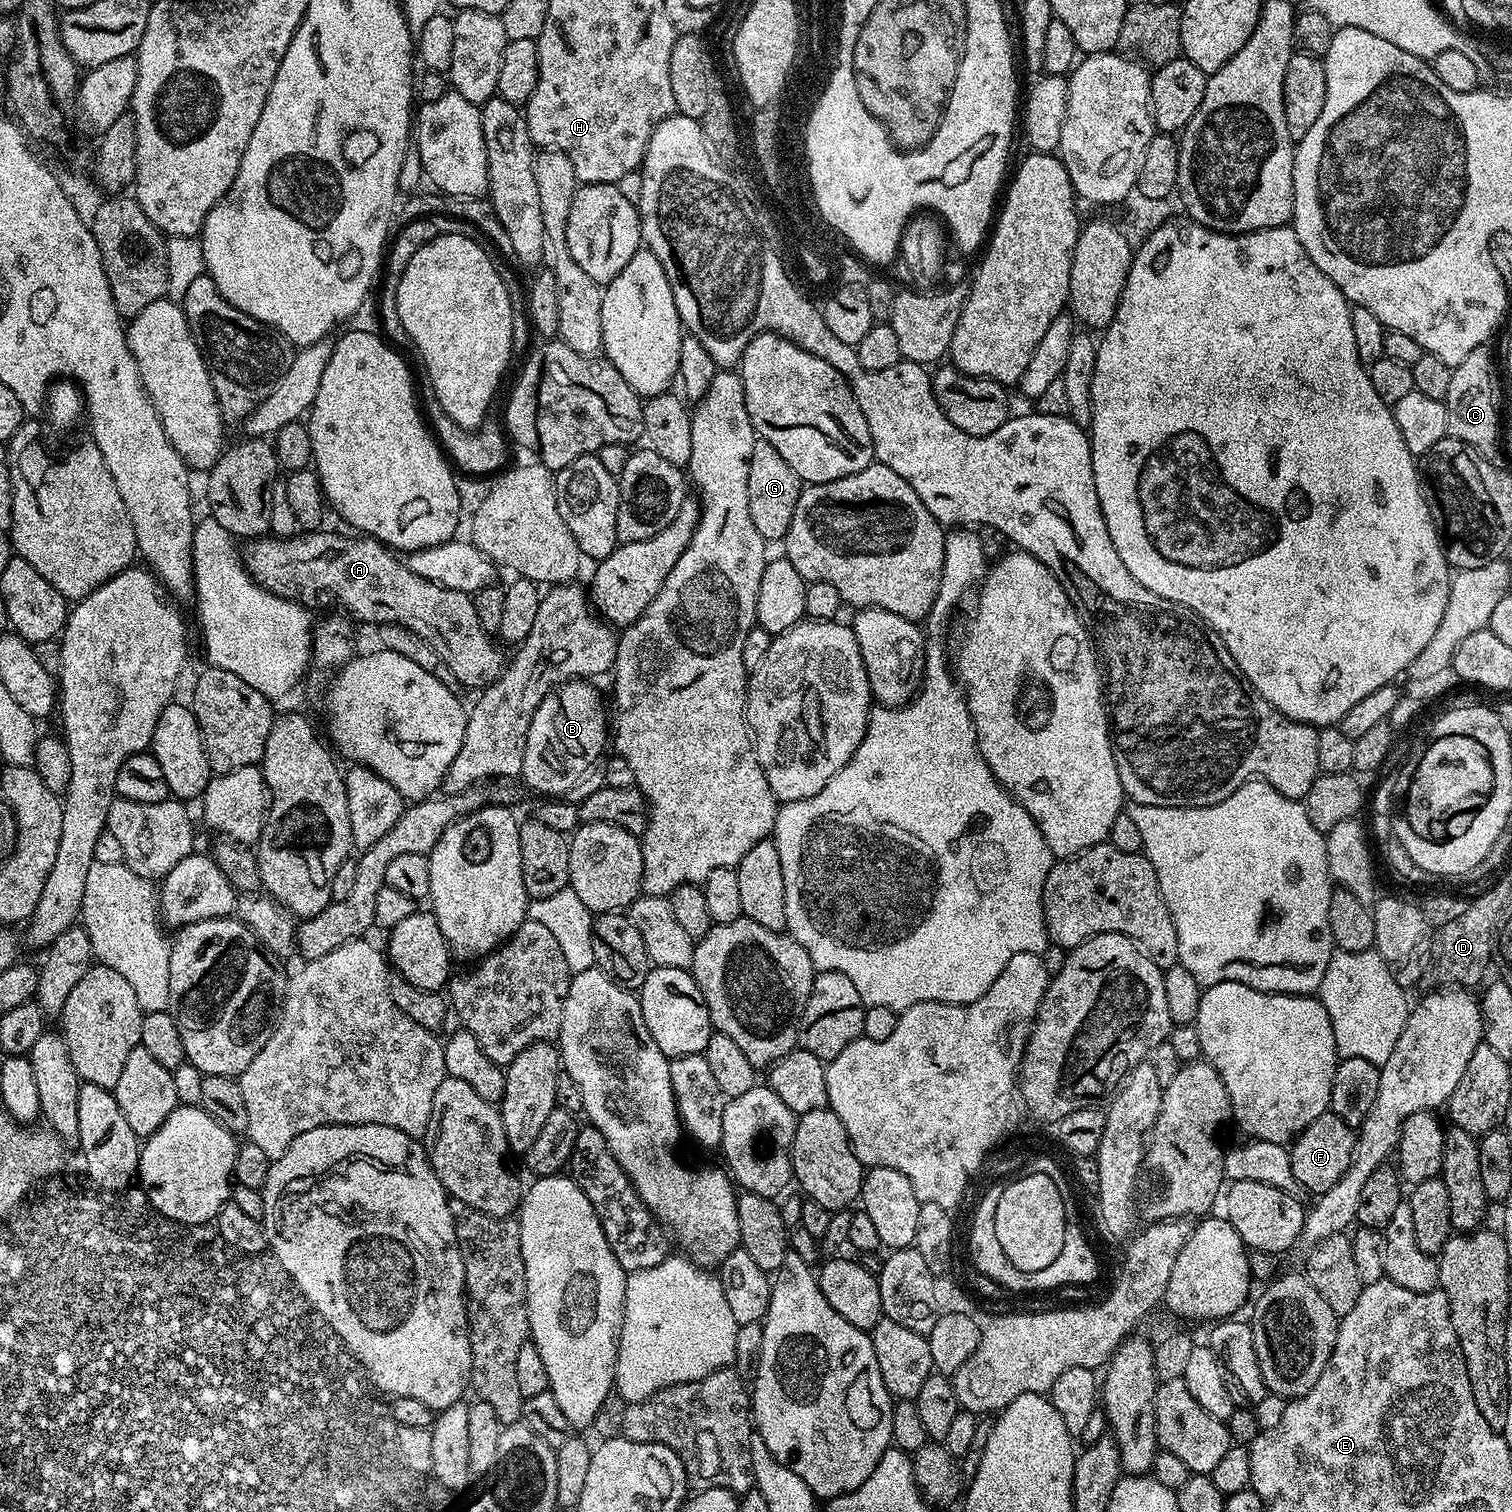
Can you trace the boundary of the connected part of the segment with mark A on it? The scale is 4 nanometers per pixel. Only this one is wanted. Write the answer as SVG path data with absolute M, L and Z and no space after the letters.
M312 530L307 533L308 536L303 540L303 535L297 534L289 536L287 538L282 536L274 536L271 534L265 534L259 538L252 538L247 541L248 544L243 545L242 559L244 561L245 568L248 569L248 573L252 575L252 580L261 588L265 588L266 591L274 593L276 596L281 596L287 600L292 600L295 604L303 604L305 608L309 610L316 610L319 604L337 604L340 609L343 610L353 621L361 620L364 624L373 624L373 626L379 626L382 624L396 624L398 627L408 628L414 634L422 638L424 642L428 642L433 650L442 657L448 664L450 670L453 671L454 678L460 686L465 688L476 688L475 690L483 689L485 686L497 680L500 676L502 669L506 664L506 656L496 649L497 641L487 632L482 626L482 622L478 622L478 610L474 610L474 602L472 596L467 592L459 592L458 590L448 589L442 587L442 585L436 584L434 581L428 581L424 577L420 577L418 574L409 570L407 563L393 549L388 545L380 543L378 540L371 538L356 538L360 540L347 540L344 536L339 536L336 532L324 532L325 530Z

